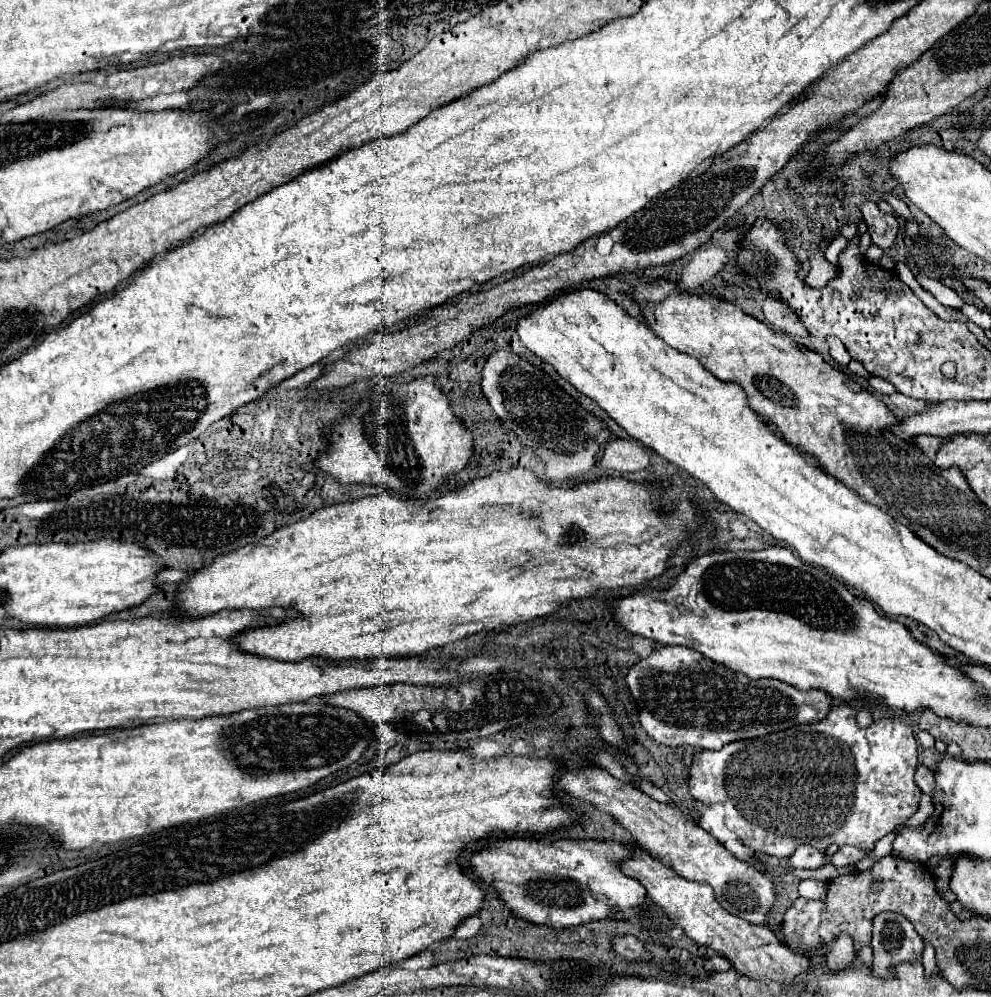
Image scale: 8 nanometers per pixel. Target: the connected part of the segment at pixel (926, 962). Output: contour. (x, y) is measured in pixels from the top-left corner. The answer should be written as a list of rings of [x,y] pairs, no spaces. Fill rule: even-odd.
[[[929,944],[925,945],[923,955],[922,955],[922,963],[925,967],[925,976],[928,978],[932,976],[938,968],[936,966],[936,959],[935,959],[935,950]]]

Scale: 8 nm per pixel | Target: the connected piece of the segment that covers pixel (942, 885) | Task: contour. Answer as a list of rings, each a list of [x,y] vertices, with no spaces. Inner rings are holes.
[[[943,861],[933,869],[933,877],[935,877],[935,883],[937,883],[937,891],[939,895],[947,901],[947,903],[953,903],[955,901],[955,893],[951,891],[949,887],[949,879],[951,879],[951,871],[953,871],[953,861]]]

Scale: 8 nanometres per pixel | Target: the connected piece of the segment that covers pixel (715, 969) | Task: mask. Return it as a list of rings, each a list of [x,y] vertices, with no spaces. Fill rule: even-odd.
[[[713,955],[713,957],[707,959],[705,969],[707,969],[707,973],[721,973],[721,971],[729,971],[731,963],[721,955]]]

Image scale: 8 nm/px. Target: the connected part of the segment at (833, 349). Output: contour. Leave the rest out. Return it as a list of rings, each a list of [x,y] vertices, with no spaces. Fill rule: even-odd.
[[[834,336],[828,337],[826,339],[826,343],[830,348],[830,355],[834,359],[834,361],[841,367],[847,367],[849,362],[851,361],[851,356],[845,349],[843,343]]]

